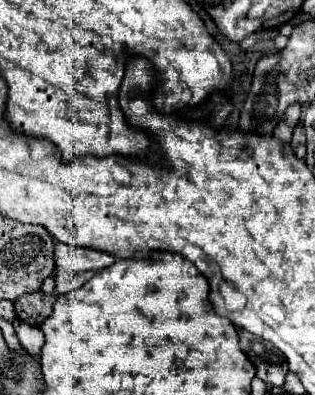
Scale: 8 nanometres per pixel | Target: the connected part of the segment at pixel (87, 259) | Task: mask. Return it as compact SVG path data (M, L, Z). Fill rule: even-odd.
M53 240L55 244L55 266L57 266L57 292L67 294L71 276L85 272L85 270L103 270L115 262L115 258L107 252L93 250L93 248L77 248L65 242Z

